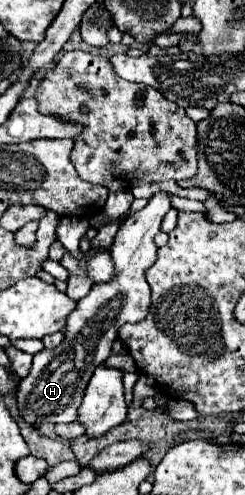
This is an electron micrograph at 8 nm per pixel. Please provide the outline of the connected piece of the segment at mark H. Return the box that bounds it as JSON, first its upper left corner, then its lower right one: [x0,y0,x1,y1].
[17,191,173,425]

